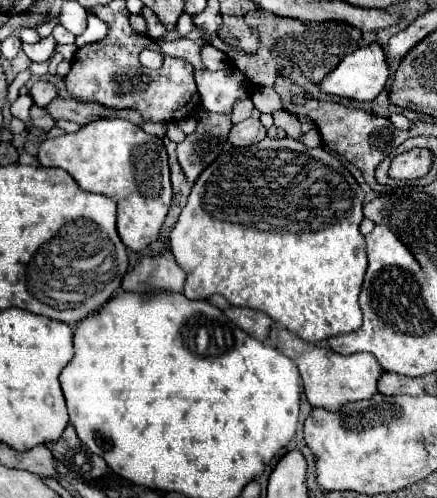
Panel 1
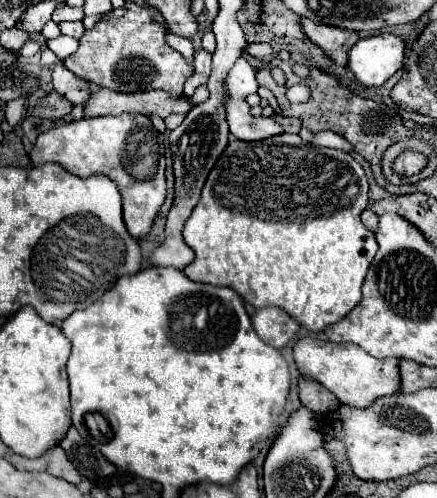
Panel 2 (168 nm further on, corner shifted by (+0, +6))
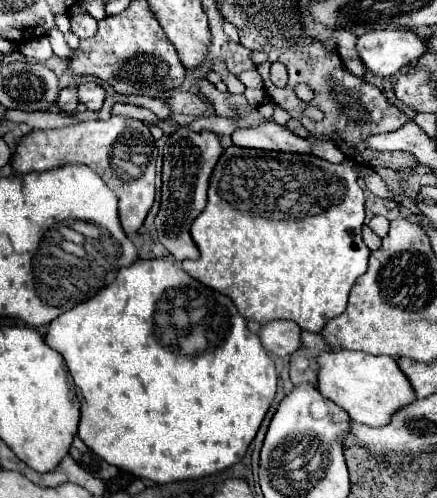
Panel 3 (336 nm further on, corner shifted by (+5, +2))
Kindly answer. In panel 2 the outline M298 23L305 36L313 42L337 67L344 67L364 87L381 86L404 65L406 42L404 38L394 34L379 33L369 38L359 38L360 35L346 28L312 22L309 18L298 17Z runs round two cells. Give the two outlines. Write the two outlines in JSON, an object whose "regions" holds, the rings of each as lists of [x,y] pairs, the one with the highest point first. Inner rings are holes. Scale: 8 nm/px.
{"regions":[[[[298,17],[298,23],[305,36],[320,48],[334,65],[346,67],[349,49],[360,39],[356,31],[312,22],[305,17]]],[[[394,34],[360,38],[348,53],[345,69],[364,87],[381,86],[404,65],[406,42]]]]}

